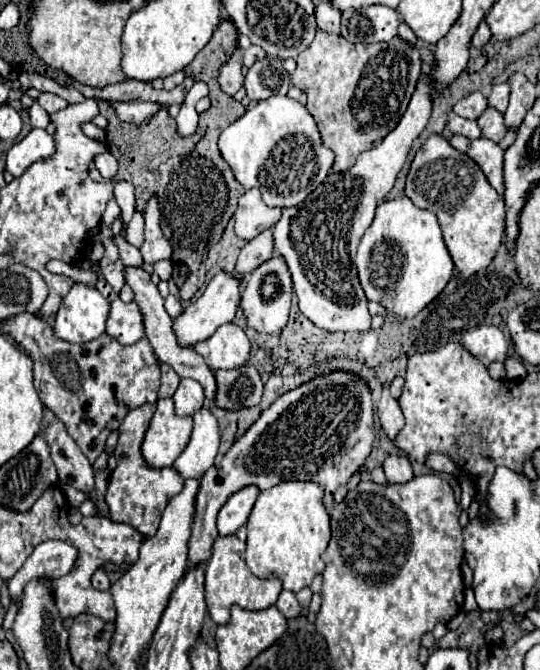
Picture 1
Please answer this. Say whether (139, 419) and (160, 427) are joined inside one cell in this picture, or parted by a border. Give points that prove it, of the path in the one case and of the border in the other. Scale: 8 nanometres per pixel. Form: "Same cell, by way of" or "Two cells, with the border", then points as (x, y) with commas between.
Two cells, with the border (156, 403), (155, 414), (151, 419), (151, 424), (149, 429), (147, 429), (143, 444), (139, 448), (149, 467), (162, 469), (173, 466)

